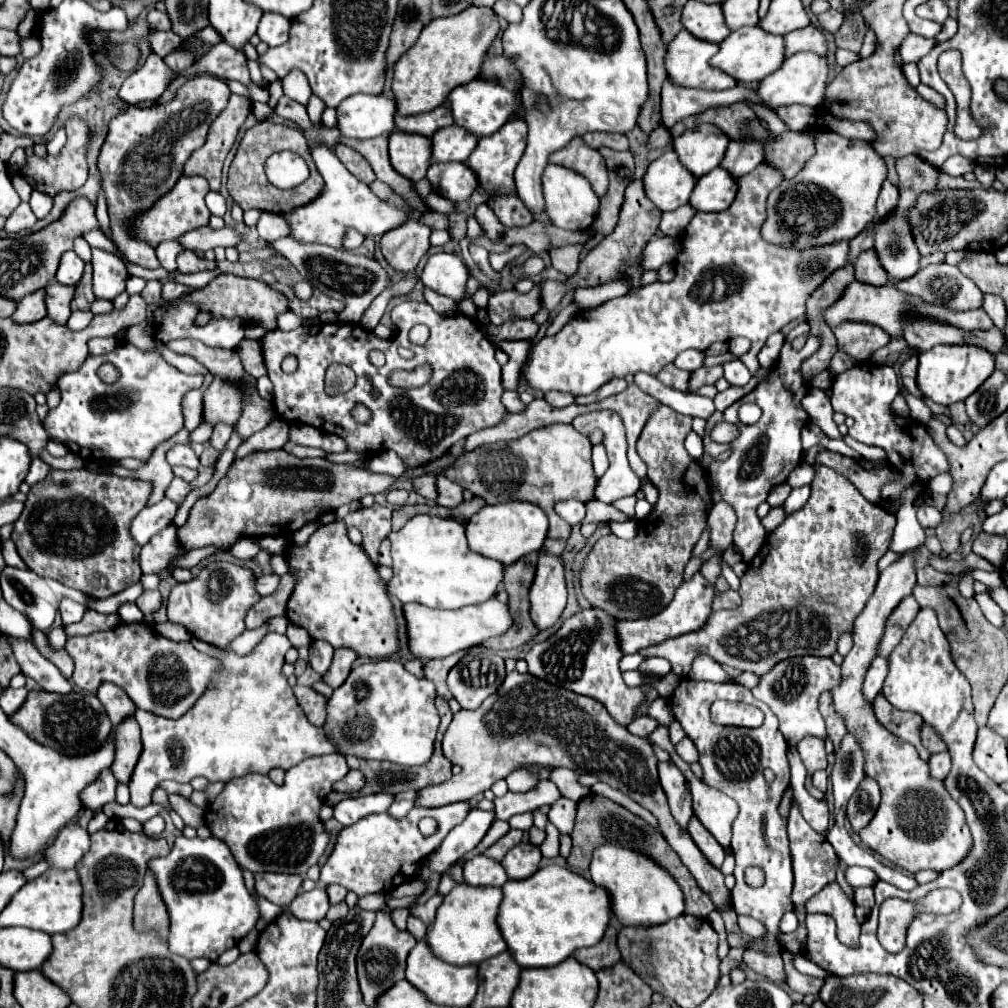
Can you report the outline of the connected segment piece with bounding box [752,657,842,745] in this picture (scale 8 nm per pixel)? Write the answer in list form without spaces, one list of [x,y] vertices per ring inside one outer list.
[[[794,657],[780,661],[770,673],[762,675],[758,687],[752,689],[754,697],[764,701],[780,719],[780,731],[786,737],[788,745],[796,745],[806,735],[826,739],[826,725],[818,711],[818,697],[822,691],[830,691],[842,681],[840,667],[830,657]]]

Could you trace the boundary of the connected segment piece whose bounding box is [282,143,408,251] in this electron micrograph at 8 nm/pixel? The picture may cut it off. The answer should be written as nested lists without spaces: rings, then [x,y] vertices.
[[[322,143],[310,145],[312,159],[324,177],[324,187],[320,195],[312,201],[302,205],[300,209],[294,209],[290,213],[284,213],[284,221],[290,227],[290,237],[302,243],[322,243],[330,245],[332,249],[342,249],[344,251],[344,235],[352,227],[360,231],[362,235],[382,235],[404,221],[408,221],[406,209],[396,209],[384,201],[380,201],[366,183],[358,181],[334,155],[334,151]]]

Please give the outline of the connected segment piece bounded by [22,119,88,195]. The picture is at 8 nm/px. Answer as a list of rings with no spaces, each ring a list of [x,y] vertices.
[[[70,119],[66,123],[66,135],[68,141],[62,149],[62,153],[58,157],[48,155],[46,159],[40,157],[30,157],[28,165],[22,169],[22,175],[28,179],[28,183],[48,195],[56,195],[60,191],[74,191],[78,187],[84,185],[86,177],[88,177],[88,165],[86,165],[86,143],[88,143],[88,129],[86,125],[82,125],[82,121],[78,119]]]

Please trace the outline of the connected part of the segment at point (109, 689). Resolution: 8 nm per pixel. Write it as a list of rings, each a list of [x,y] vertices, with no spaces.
[[[102,683],[96,695],[102,701],[112,725],[118,725],[122,719],[136,711],[134,701],[130,701],[130,697],[126,697],[126,691],[118,689],[118,685],[114,683]]]

